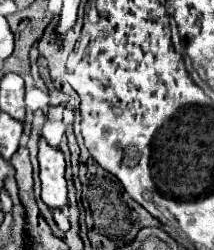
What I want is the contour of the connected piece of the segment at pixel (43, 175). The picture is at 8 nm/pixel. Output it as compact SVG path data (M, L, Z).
M40 139L40 179L42 179L42 201L50 209L62 209L68 205L68 189L64 179L64 155L60 149L50 147Z

